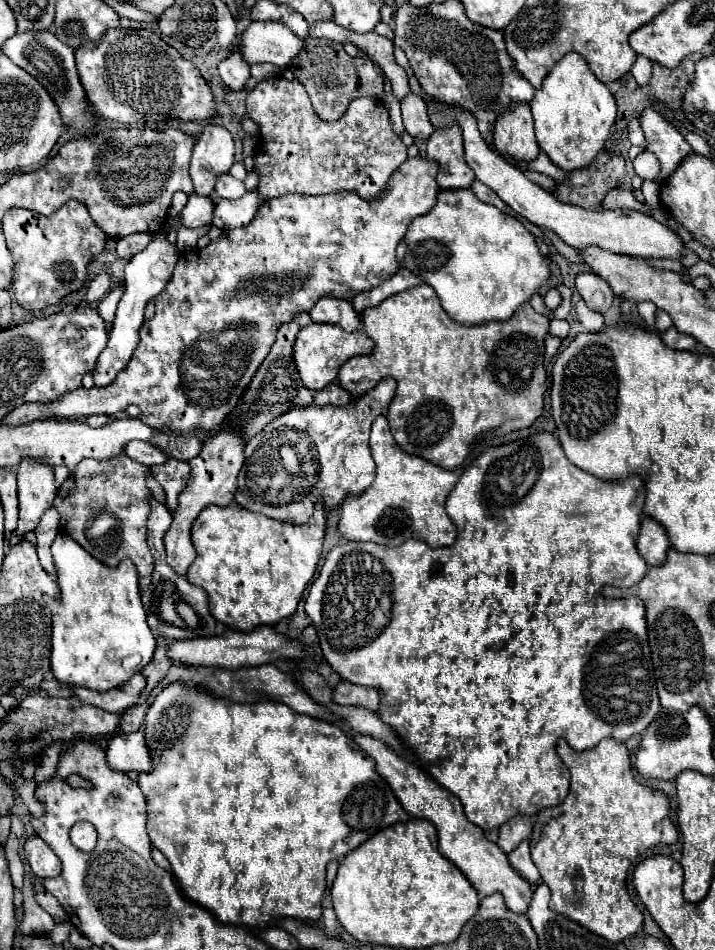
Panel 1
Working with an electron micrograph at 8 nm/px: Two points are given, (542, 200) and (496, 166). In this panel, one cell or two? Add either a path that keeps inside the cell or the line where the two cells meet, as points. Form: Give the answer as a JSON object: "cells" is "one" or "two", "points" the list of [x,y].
{"cells":"one","points":[[522,185]]}

